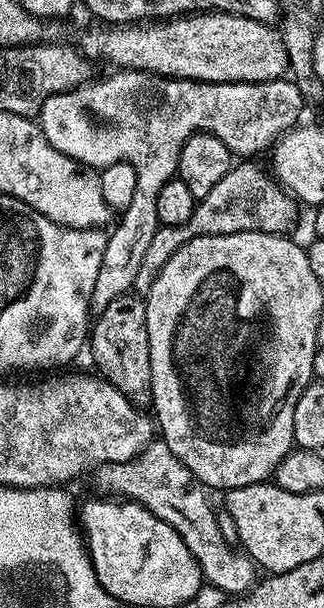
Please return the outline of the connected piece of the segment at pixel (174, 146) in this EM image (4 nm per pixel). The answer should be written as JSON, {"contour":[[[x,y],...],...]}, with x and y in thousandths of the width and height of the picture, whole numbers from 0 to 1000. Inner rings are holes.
{"contour":[[[377,113],[352,118],[358,122],[340,123],[309,133],[306,130],[290,130],[256,138],[247,145],[213,146],[210,151],[176,153],[167,158],[154,158],[139,164],[136,176],[117,191],[117,201],[127,212],[136,215],[139,227],[157,235],[160,242],[170,242],[179,248],[194,248],[204,255],[222,260],[235,260],[244,266],[262,271],[269,276],[284,276],[296,281],[312,281],[327,273],[343,273],[358,266],[398,266],[407,275],[420,280],[420,309],[417,319],[407,324],[407,334],[395,337],[389,344],[373,349],[370,357],[377,360],[367,363],[358,377],[349,380],[346,387],[336,390],[330,400],[324,395],[321,408],[312,411],[312,436],[309,447],[296,459],[296,469],[287,472],[284,492],[278,493],[278,508],[287,516],[306,516],[321,512],[333,500],[346,498],[346,492],[358,492],[370,484],[398,480],[410,474],[414,467],[414,446],[392,441],[392,444],[352,446],[352,426],[358,419],[383,419],[395,423],[395,416],[407,413],[407,403],[432,400],[432,406],[420,406],[420,419],[432,416],[438,410],[438,396],[444,393],[469,393],[491,377],[491,365],[485,357],[485,347],[478,344],[485,334],[485,324],[503,308],[528,293],[546,286],[546,278],[552,271],[552,258],[580,227],[608,217],[636,217],[664,222],[698,238],[698,242],[725,257],[741,258],[741,255],[784,255],[821,243],[836,243],[852,230],[873,222],[873,219],[892,217],[898,212],[910,211],[920,202],[914,196],[914,176],[895,168],[895,164],[910,164],[917,161],[917,141],[889,130],[858,128],[849,133],[806,133],[790,138],[753,138],[747,133],[725,133],[716,138],[698,137],[667,137],[654,138],[648,133],[593,133],[593,132],[556,132],[549,128],[515,128],[488,127],[475,122],[448,120],[438,115],[392,115]]]}

